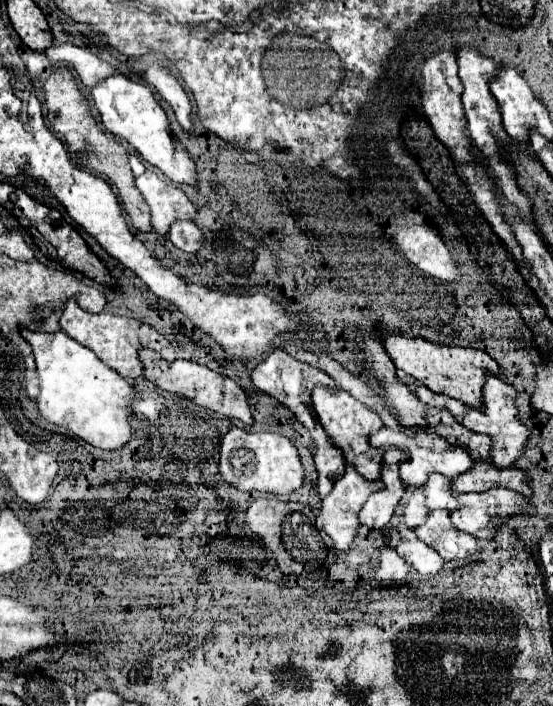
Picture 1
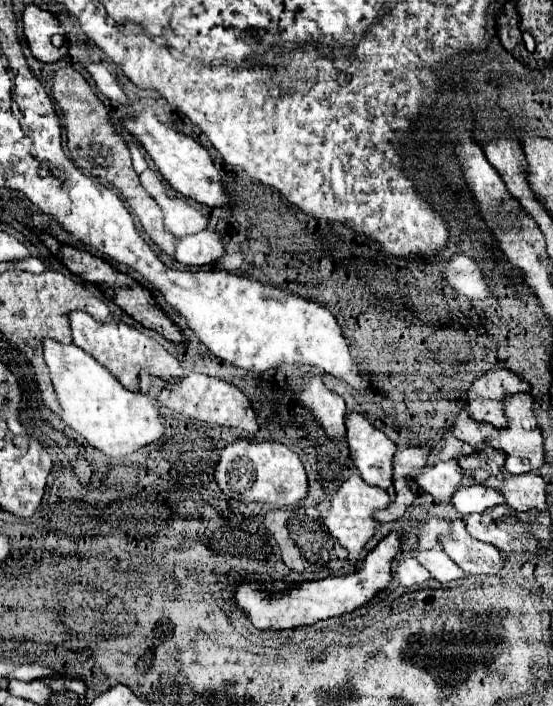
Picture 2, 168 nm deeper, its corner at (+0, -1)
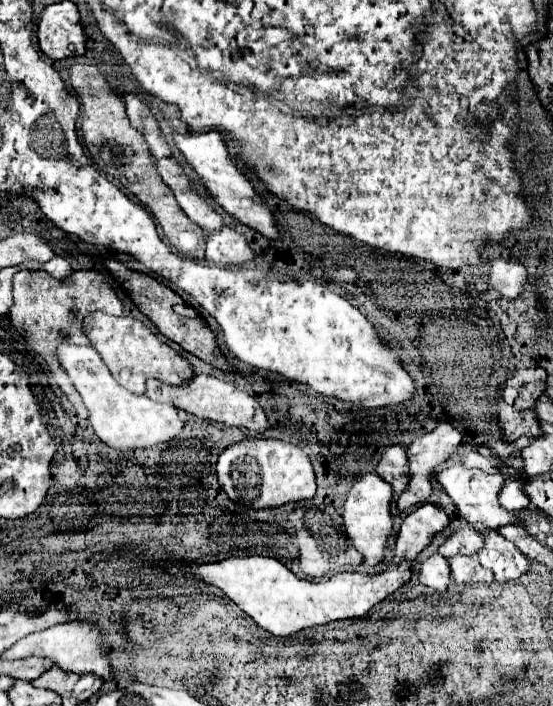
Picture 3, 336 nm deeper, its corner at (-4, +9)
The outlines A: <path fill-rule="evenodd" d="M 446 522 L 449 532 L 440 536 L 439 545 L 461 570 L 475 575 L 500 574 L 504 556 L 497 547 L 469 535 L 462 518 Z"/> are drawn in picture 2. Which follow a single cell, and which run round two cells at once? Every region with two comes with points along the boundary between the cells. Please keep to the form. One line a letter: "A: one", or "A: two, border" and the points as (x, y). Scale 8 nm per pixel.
A: one

